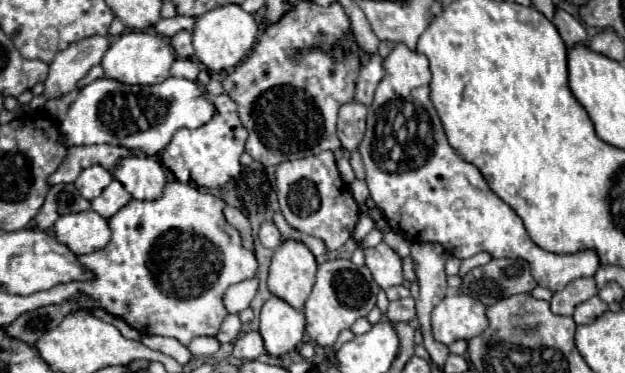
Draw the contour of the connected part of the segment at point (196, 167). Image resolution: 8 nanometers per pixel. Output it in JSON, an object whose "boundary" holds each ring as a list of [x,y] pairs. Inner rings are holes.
{"boundary":[[[204,92],[204,96],[208,96],[210,104],[216,108],[216,116],[196,130],[178,130],[170,144],[160,152],[160,160],[180,182],[194,180],[204,188],[222,188],[228,180],[238,178],[241,174],[240,154],[244,152],[248,132],[242,128],[236,114],[236,104],[230,96],[212,96],[208,92]]]}

